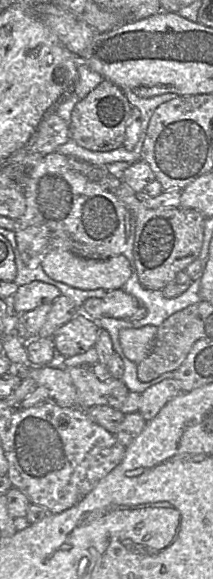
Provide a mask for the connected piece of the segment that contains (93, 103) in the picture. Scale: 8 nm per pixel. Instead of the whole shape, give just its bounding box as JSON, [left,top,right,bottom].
[69,79,131,151]

